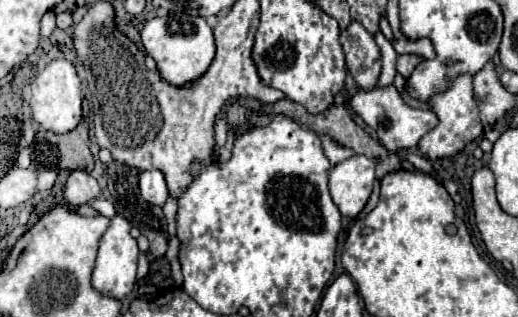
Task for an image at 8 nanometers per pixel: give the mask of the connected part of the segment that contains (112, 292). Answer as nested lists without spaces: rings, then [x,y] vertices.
[[[116,216],[112,218],[106,234],[100,240],[100,248],[98,248],[98,258],[96,258],[96,268],[92,274],[92,286],[108,296],[116,296],[118,300],[122,300],[136,282],[136,270],[138,270],[138,244],[136,240],[130,236],[130,222]]]

